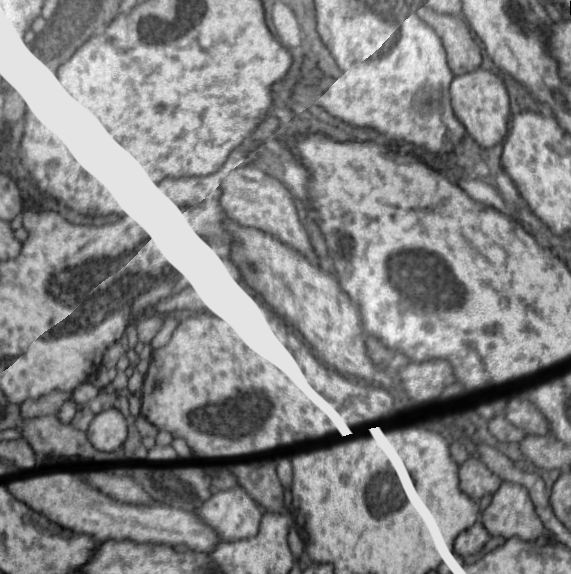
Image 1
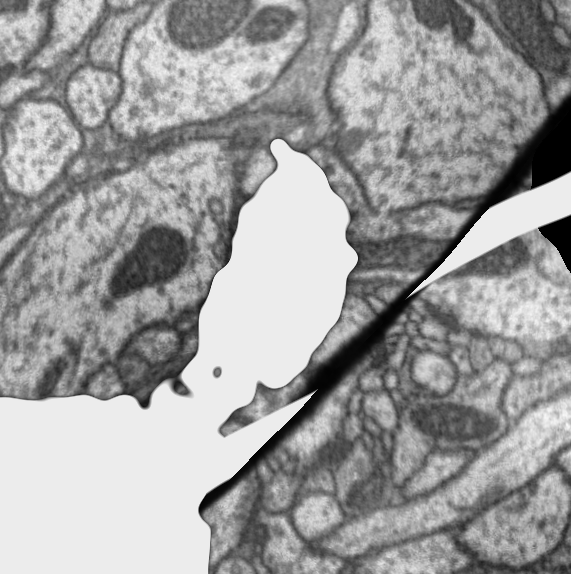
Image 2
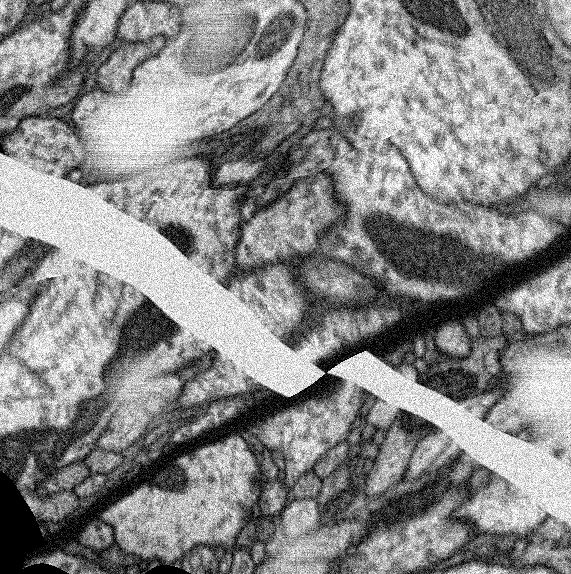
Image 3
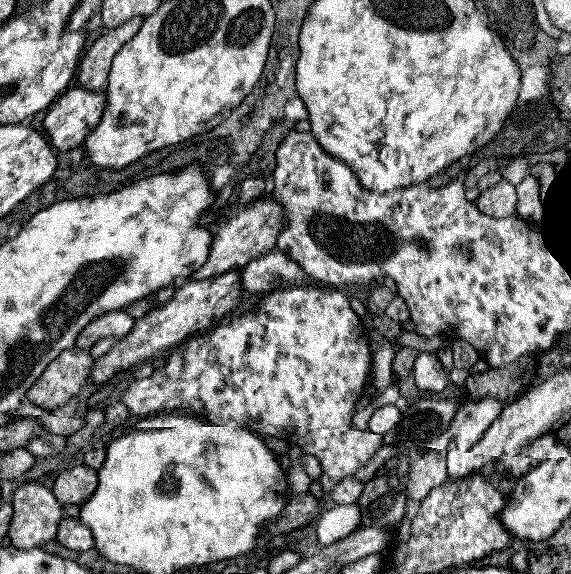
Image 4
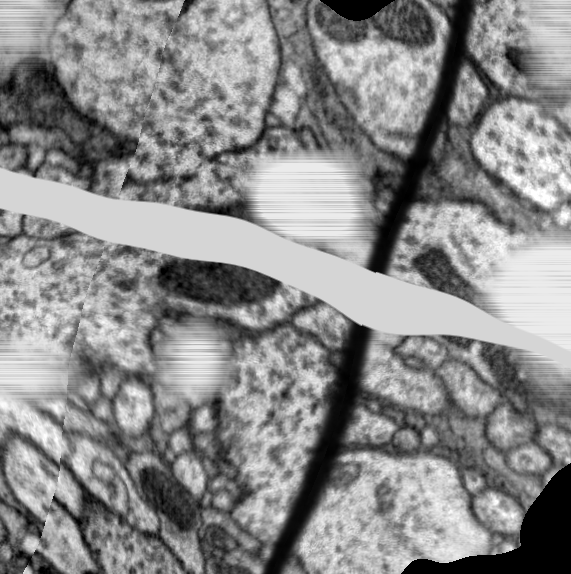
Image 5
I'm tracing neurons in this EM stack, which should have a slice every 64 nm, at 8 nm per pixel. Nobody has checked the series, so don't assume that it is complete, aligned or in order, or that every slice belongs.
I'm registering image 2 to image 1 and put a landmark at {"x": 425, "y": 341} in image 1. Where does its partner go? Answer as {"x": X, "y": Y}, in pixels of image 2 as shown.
{"x": 166, "y": 311}

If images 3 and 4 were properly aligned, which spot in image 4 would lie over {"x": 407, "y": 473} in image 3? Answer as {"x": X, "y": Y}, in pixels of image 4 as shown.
{"x": 446, "y": 475}

